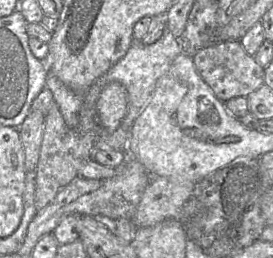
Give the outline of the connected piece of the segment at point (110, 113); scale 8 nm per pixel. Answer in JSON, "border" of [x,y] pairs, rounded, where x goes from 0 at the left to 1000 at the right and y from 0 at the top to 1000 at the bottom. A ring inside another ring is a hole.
{"border":[[[436,318],[396,322],[370,353],[352,426],[359,465],[385,516],[418,516],[465,442],[469,360]]]}

